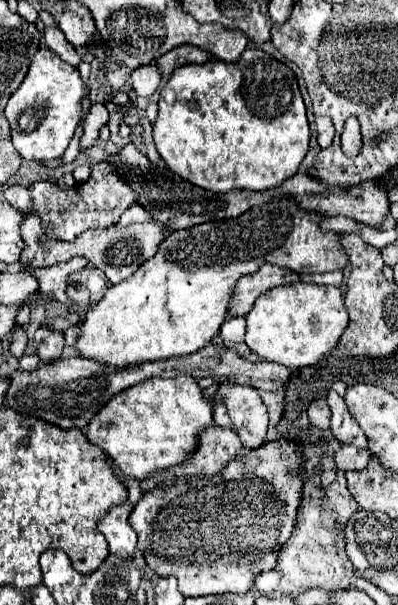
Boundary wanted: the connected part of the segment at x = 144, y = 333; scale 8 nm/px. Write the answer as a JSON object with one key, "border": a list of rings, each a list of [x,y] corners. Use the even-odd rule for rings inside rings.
{"border":[[[289,198],[253,208],[241,218],[213,220],[193,228],[171,232],[159,246],[159,252],[141,264],[141,268],[127,280],[111,286],[107,294],[89,310],[81,322],[81,334],[77,338],[77,350],[83,358],[93,358],[109,366],[133,366],[147,360],[161,360],[171,356],[185,356],[203,348],[229,316],[229,302],[235,284],[241,276],[257,272],[263,264],[275,264],[299,274],[333,272],[347,266],[347,256],[339,248],[339,240],[333,232],[321,232],[319,222],[323,216],[315,212],[303,212]]]}

